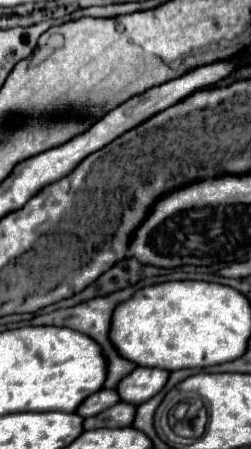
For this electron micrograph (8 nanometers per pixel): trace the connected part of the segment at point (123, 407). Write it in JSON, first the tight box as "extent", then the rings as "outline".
{"extent":[85,401,135,429],"outline":[[[119,401],[115,407],[101,411],[95,417],[85,419],[85,429],[99,429],[99,427],[129,427],[135,419],[135,405]]]}

